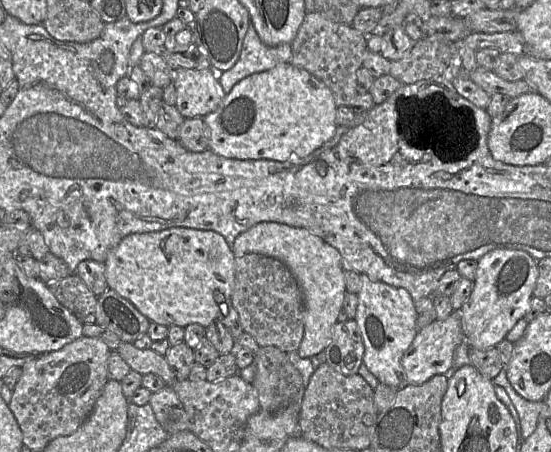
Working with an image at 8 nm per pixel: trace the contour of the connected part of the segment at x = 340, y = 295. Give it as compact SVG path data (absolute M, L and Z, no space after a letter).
M261 222L237 236L233 245L235 257L258 253L284 263L296 279L304 302L304 336L297 350L301 358L311 358L330 343L333 328L342 310L346 294L344 268L339 251L305 228L277 222Z

